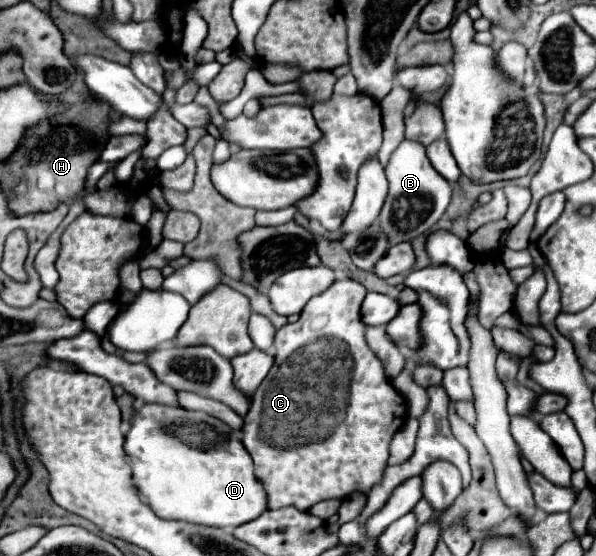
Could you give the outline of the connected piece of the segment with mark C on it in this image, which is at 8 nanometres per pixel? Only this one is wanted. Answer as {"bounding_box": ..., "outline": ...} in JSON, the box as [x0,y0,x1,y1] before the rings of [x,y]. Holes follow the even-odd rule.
{"bounding_box":[244,278,406,510],"outline":[[[338,278],[334,280],[334,284],[318,294],[316,298],[312,298],[298,322],[294,324],[286,324],[284,328],[280,328],[276,332],[276,340],[274,340],[274,350],[276,350],[276,360],[274,360],[274,366],[268,374],[268,378],[264,378],[264,382],[258,386],[258,390],[254,392],[252,396],[252,406],[250,406],[250,412],[246,414],[244,418],[244,446],[246,450],[250,452],[252,460],[254,460],[254,466],[256,466],[256,476],[264,482],[266,486],[266,492],[268,492],[268,508],[280,508],[280,506],[296,506],[298,510],[310,510],[316,502],[320,500],[326,500],[326,498],[346,498],[348,494],[356,492],[356,490],[362,490],[362,492],[368,492],[376,480],[382,478],[384,474],[384,468],[386,468],[386,460],[388,460],[388,446],[390,446],[390,440],[392,436],[396,434],[396,430],[404,424],[406,420],[406,402],[404,398],[392,388],[392,384],[388,382],[388,378],[384,378],[384,372],[382,372],[382,366],[380,366],[380,360],[372,354],[372,350],[368,350],[366,346],[366,340],[364,340],[364,330],[366,326],[362,324],[360,320],[360,304],[366,296],[366,288],[352,280],[352,278]],[[320,340],[336,340],[336,342],[342,342],[342,344],[320,344]]]}

